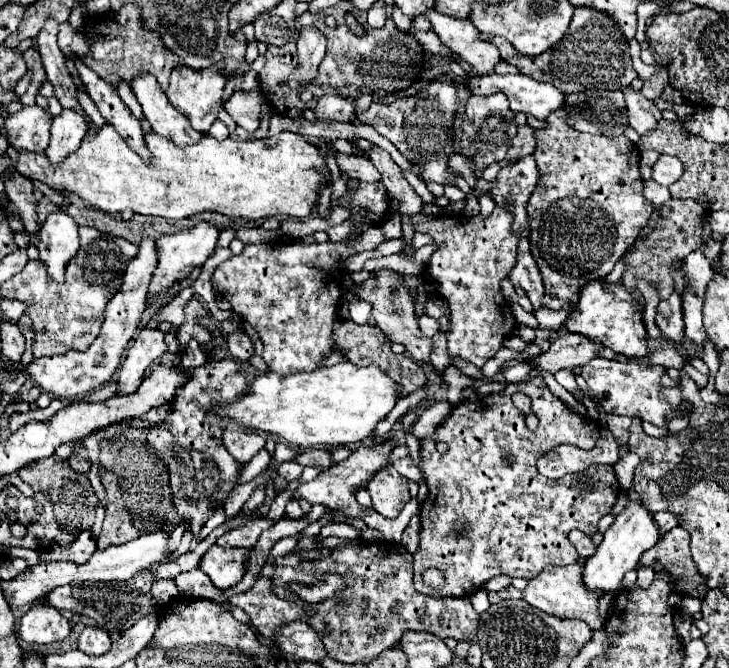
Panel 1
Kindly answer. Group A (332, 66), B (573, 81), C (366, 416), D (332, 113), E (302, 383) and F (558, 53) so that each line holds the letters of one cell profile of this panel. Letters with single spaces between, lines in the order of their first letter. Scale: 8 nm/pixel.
A
B F
C E
D

